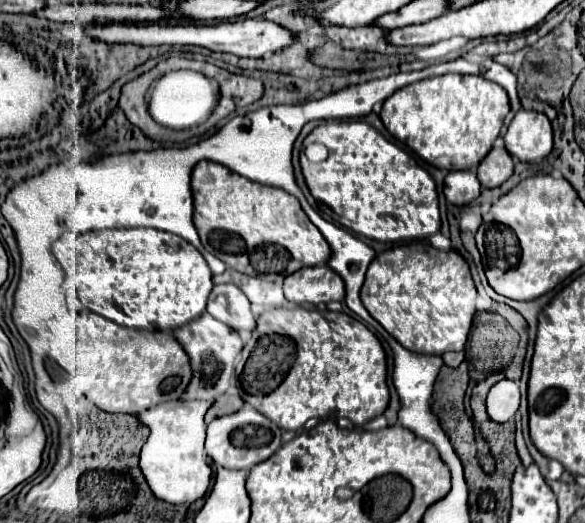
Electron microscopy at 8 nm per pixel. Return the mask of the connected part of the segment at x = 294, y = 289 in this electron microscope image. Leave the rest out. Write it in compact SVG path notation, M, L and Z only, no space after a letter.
M329 265L303 267L301 271L287 275L283 283L283 291L289 301L299 305L341 301L345 297L343 279L339 279L339 275L331 271Z

